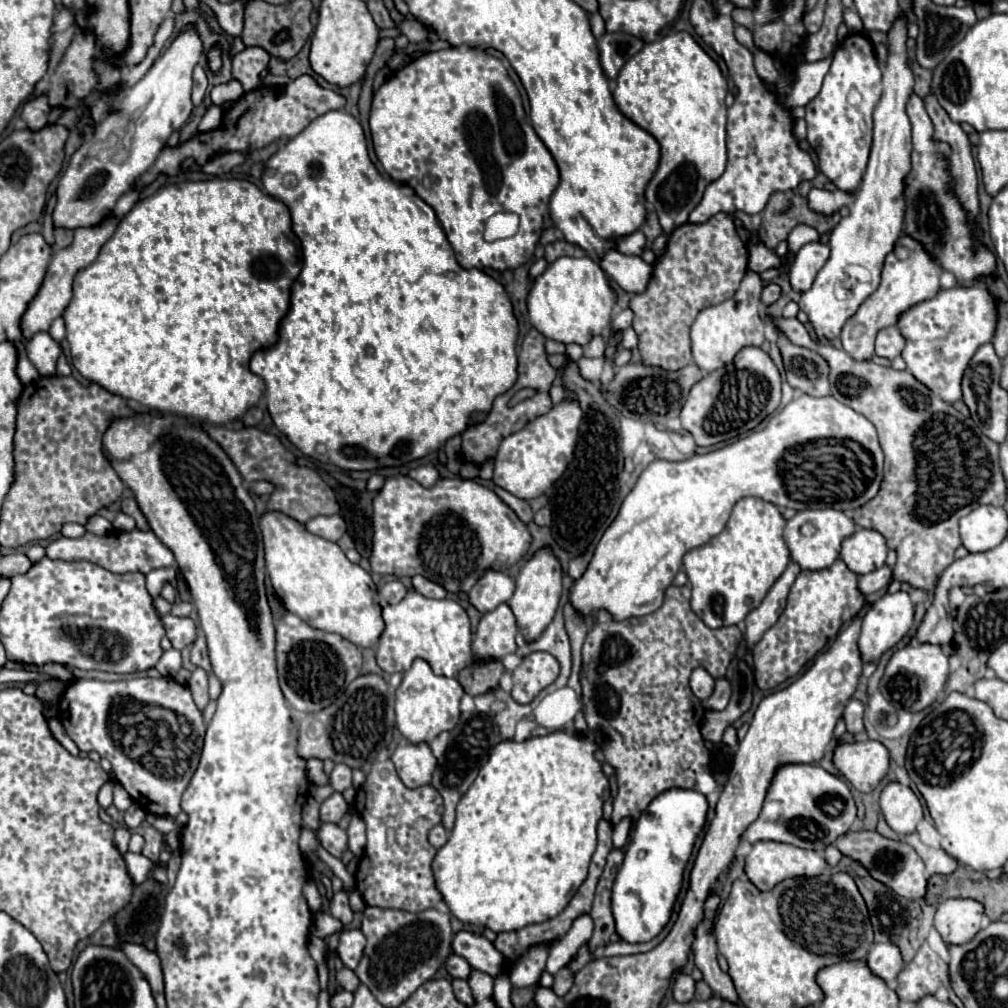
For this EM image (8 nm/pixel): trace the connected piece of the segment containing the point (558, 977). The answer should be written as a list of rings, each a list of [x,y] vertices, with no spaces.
[[[568,967],[562,968],[555,976],[552,986],[553,991],[563,997],[573,986],[574,974]]]

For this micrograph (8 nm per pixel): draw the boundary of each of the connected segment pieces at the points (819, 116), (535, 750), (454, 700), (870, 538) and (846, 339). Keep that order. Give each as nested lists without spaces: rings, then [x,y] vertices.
[[[847,36],[835,50],[835,58],[829,74],[823,80],[821,92],[805,106],[807,140],[819,152],[819,164],[831,164],[831,168],[825,166],[825,174],[839,190],[847,194],[857,192],[867,168],[873,128],[871,114],[879,98],[881,68],[877,64],[871,40],[867,36]]]
[[[551,732],[547,736],[539,738],[527,738],[523,742],[515,740],[503,740],[499,746],[495,746],[489,762],[479,770],[479,776],[471,784],[471,788],[465,792],[465,796],[457,804],[457,820],[451,830],[451,836],[443,848],[437,850],[437,856],[433,860],[433,874],[435,874],[435,884],[439,892],[443,894],[443,900],[447,902],[449,910],[453,916],[457,916],[461,922],[477,924],[477,926],[487,926],[493,932],[509,932],[509,930],[519,930],[529,924],[537,922],[547,922],[561,914],[567,906],[567,902],[575,896],[575,890],[585,882],[587,878],[587,868],[591,864],[591,856],[597,848],[597,824],[603,818],[603,804],[609,798],[609,780],[603,774],[599,754],[601,744],[595,740],[593,734],[585,732]]]
[[[415,660],[413,666],[405,672],[401,686],[397,688],[395,714],[397,714],[397,730],[409,742],[427,742],[431,744],[441,732],[453,730],[459,722],[459,702],[463,696],[463,686],[457,678],[445,678],[433,674],[431,666],[425,660]]]
[[[857,530],[851,538],[843,540],[841,560],[855,574],[867,574],[885,564],[887,544],[885,538],[875,530]]]
[[[903,232],[895,244],[895,250],[885,260],[879,288],[861,304],[857,314],[849,318],[847,324],[843,326],[841,332],[843,350],[855,360],[869,360],[873,356],[873,342],[879,328],[895,324],[897,316],[909,306],[933,298],[939,292],[939,274],[943,274],[941,264],[925,250],[925,246],[919,240]]]

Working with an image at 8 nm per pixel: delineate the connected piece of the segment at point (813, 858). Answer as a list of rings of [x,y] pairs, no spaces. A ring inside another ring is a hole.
[[[757,842],[745,862],[747,878],[763,892],[773,890],[779,882],[783,882],[787,878],[819,876],[825,868],[827,868],[825,858],[821,854],[817,854],[815,850],[803,850],[803,848],[797,848],[791,844],[783,844],[783,842]]]

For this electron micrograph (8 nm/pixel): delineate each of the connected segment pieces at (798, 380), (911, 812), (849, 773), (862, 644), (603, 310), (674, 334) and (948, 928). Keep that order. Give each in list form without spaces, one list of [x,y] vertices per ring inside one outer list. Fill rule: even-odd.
[[[783,334],[777,340],[783,364],[787,372],[787,382],[809,396],[829,396],[829,364],[823,356],[809,348],[791,344]]]
[[[889,782],[881,790],[881,812],[887,824],[897,834],[911,834],[915,832],[919,820],[923,818],[923,806],[913,790],[899,782]]]
[[[877,740],[839,742],[833,752],[835,768],[859,792],[871,792],[889,768],[889,750]]]
[[[905,592],[885,594],[873,602],[863,618],[859,636],[859,652],[863,662],[879,660],[891,650],[911,628],[915,606]]]
[[[589,256],[557,258],[531,286],[527,308],[531,324],[549,340],[561,344],[585,346],[593,336],[599,336],[611,322],[611,310],[617,302],[617,292],[609,284],[607,274]]]
[[[715,214],[703,224],[683,224],[677,230],[673,230],[669,234],[665,252],[653,266],[653,276],[649,280],[647,290],[635,294],[629,302],[629,308],[635,314],[631,326],[639,338],[637,352],[641,354],[641,364],[659,366],[663,370],[677,370],[691,364],[691,342],[689,342],[691,324],[695,322],[697,314],[703,308],[729,300],[739,288],[745,272],[747,272],[747,248],[737,236],[737,228],[733,226],[731,214]]]
[[[943,900],[935,912],[935,928],[945,944],[969,942],[981,926],[983,904],[977,900]]]

